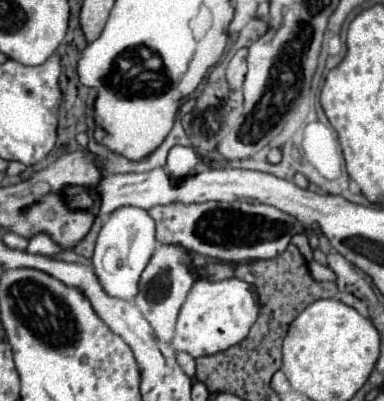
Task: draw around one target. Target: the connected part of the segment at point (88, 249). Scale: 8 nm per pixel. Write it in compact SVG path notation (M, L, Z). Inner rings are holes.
M102 219L94 221L94 229L90 229L90 233L88 233L78 245L74 245L74 253L82 255L82 257L92 257L92 253L94 253L94 243L96 243L96 237L98 237L100 227L102 227Z

